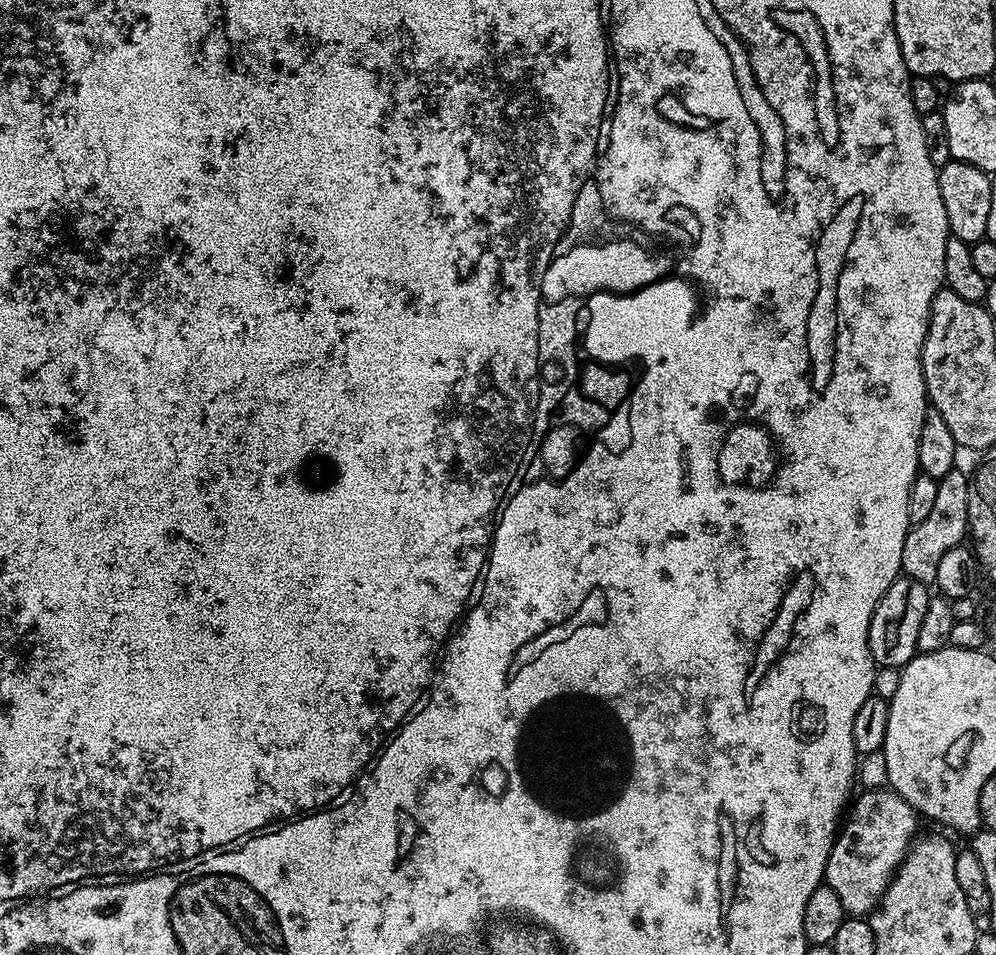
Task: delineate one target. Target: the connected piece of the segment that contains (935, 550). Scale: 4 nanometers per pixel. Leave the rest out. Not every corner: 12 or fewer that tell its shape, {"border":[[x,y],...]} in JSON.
{"border":[[970,476],[937,480],[930,515],[909,527],[901,573],[935,585],[942,554],[970,532]]}

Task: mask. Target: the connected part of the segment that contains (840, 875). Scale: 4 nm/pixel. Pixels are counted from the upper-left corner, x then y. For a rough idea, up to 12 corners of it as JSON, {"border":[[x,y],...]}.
{"border":[[873,788],[851,801],[823,883],[867,917],[918,836],[918,814]]}

